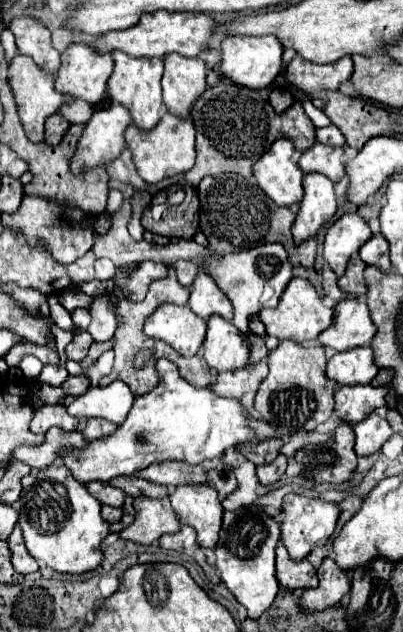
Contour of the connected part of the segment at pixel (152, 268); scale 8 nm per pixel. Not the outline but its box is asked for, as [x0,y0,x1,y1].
[124,261,168,301]

